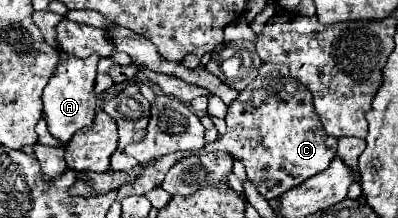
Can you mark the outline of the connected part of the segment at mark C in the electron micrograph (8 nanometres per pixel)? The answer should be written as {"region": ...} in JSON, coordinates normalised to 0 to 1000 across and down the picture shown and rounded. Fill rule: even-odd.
{"region":[[[658,294],[643,367],[573,486],[568,569],[573,596],[553,651],[518,656],[500,697],[457,693],[442,716],[412,716],[372,761],[357,761],[357,789],[337,826],[302,853],[296,917],[332,890],[367,890],[382,853],[402,853],[427,761],[437,761],[452,725],[513,716],[553,688],[578,697],[588,734],[608,743],[643,872],[668,917],[683,917],[704,899],[704,881],[719,881],[724,862],[739,862],[779,807],[819,780],[844,716],[844,633],[814,606],[784,495],[784,431],[769,404],[754,404],[709,294]]]}

